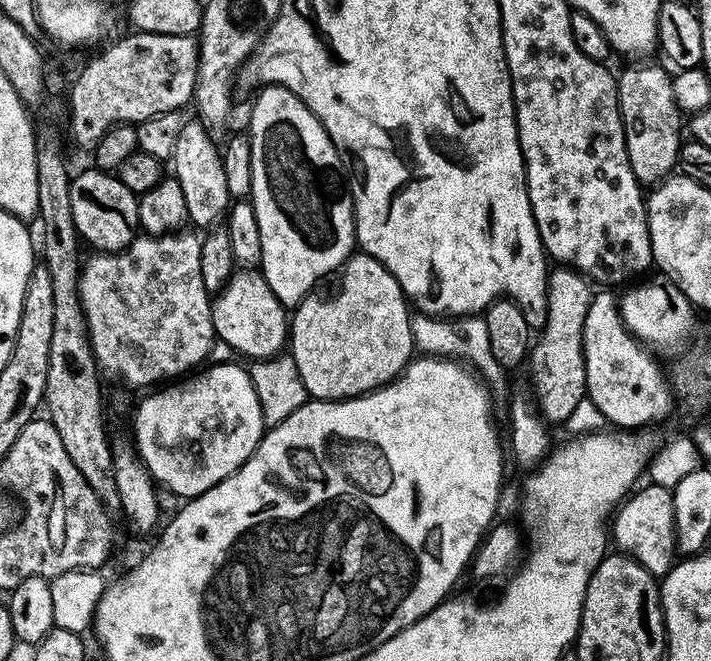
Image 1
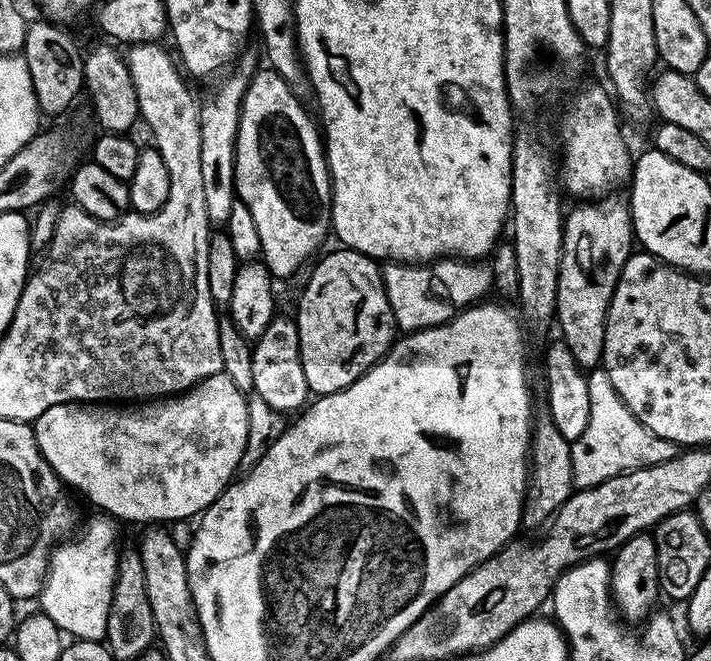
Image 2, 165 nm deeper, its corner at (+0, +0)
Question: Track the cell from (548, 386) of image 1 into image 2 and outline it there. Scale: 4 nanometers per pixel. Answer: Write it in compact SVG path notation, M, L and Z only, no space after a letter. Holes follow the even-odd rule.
M597 198L591 202L577 203L577 208L567 213L564 222L562 242L562 266L558 270L558 298L556 299L555 323L560 324L564 344L573 351L574 358L584 370L591 370L604 359L604 339L606 338L606 318L622 266L634 251L632 213L629 205L616 198Z

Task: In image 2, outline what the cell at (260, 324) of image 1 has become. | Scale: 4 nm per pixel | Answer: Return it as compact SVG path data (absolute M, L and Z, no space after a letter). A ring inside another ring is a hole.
M283 314L277 315L266 326L266 334L252 344L254 362L254 386L252 392L276 412L296 414L309 403L310 393L306 373L302 370L302 354L298 346L298 330L295 319L288 320Z

